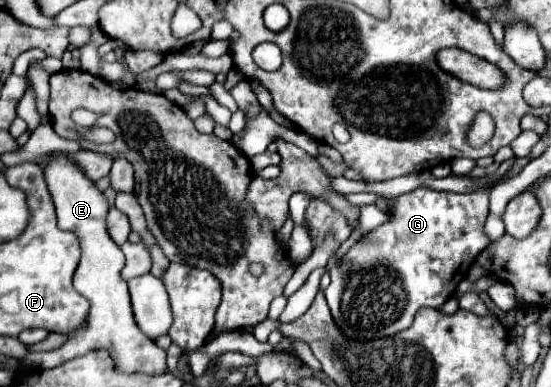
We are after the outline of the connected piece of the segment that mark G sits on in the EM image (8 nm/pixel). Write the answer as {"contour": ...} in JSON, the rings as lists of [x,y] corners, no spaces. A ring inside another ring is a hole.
{"contour":[[[415,188],[407,194],[401,194],[395,198],[395,206],[393,210],[389,212],[389,222],[377,226],[375,230],[371,230],[367,234],[367,238],[359,240],[357,244],[353,244],[349,248],[349,252],[337,262],[337,266],[331,266],[329,274],[331,274],[331,284],[325,288],[325,298],[327,298],[327,304],[331,308],[331,314],[335,318],[335,322],[339,324],[339,328],[349,336],[349,338],[359,338],[359,340],[371,340],[371,338],[381,338],[381,336],[391,336],[391,334],[397,334],[405,328],[411,326],[413,322],[413,316],[419,308],[439,308],[449,296],[455,294],[455,288],[457,284],[469,274],[469,268],[473,264],[473,258],[483,252],[487,246],[489,246],[489,236],[483,232],[483,226],[485,226],[485,220],[487,220],[487,214],[489,214],[489,198],[487,198],[487,188],[481,188],[477,192],[471,192],[471,194],[453,194],[453,192],[437,192],[437,190],[429,190],[429,188]]]}

